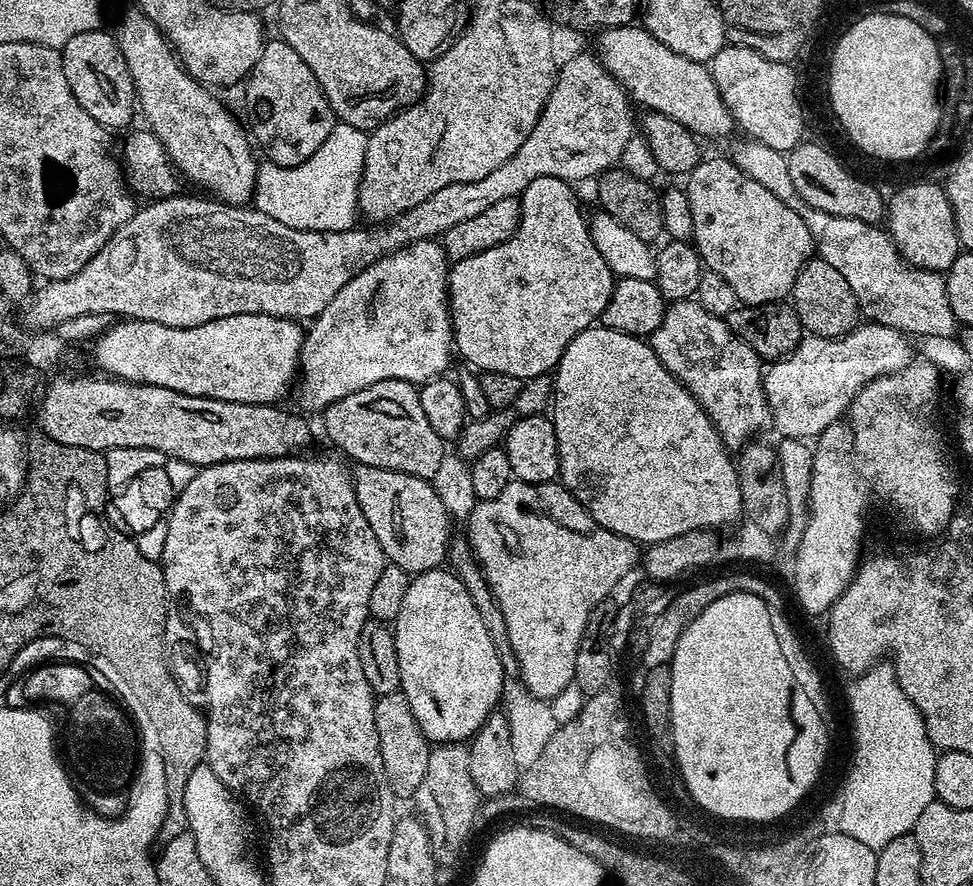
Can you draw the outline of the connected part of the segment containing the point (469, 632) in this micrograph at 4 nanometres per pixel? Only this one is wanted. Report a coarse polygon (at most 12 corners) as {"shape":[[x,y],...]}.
{"shape":[[452,570],[409,579],[400,691],[436,746],[497,711],[502,664]]}

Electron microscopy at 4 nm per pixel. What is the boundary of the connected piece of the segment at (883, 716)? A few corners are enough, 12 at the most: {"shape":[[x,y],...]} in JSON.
{"shape":[[891,663],[853,680],[838,828],[879,850],[936,800],[938,752]]}

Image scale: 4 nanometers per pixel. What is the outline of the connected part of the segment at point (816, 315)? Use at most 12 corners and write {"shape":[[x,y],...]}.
{"shape":[[819,258],[790,293],[805,331],[844,336],[860,304],[846,278]]}

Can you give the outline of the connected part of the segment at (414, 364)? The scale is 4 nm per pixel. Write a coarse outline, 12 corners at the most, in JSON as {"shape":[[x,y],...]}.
{"shape":[[443,243],[366,266],[307,325],[299,407],[454,357]]}

